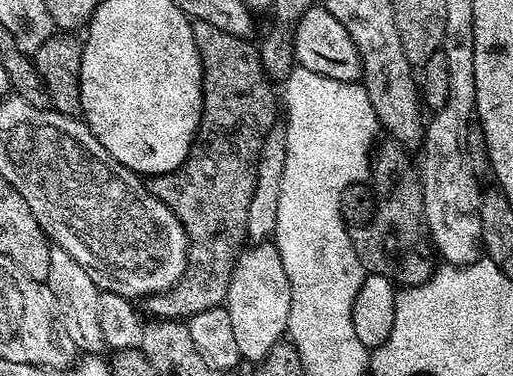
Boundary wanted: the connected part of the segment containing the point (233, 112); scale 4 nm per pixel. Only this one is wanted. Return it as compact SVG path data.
M191 21L192 36L196 40L196 48L198 55L202 61L202 119L198 125L198 131L194 134L194 142L190 145L188 156L180 164L180 168L176 168L167 174L156 174L145 179L146 187L152 192L152 196L156 196L170 209L180 220L180 224L186 230L186 269L182 271L178 277L178 283L171 290L161 290L159 294L152 294L145 299L146 310L150 313L151 319L173 318L175 320L188 320L196 312L204 312L208 308L216 308L223 305L226 301L226 293L228 292L228 284L232 280L232 272L234 266L238 263L238 255L244 249L244 243L247 241L246 221L248 220L248 206L252 201L253 189L257 187L257 162L260 156L261 146L264 144L265 138L270 130L275 129L276 122L274 117L279 117L280 102L276 97L276 90L273 90L272 80L264 72L262 61L258 55L258 46L250 43L246 38L237 38L228 32L220 32L220 28L212 28L212 24L207 22Z

